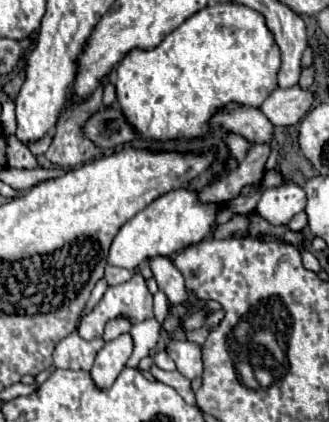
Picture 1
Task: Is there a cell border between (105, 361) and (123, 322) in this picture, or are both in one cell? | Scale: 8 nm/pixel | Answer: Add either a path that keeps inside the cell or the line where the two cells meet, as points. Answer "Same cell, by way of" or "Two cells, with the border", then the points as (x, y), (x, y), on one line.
Two cells, with the border (105, 342), (113, 341), (114, 339), (116, 339), (116, 337), (122, 335), (122, 333), (130, 332)

